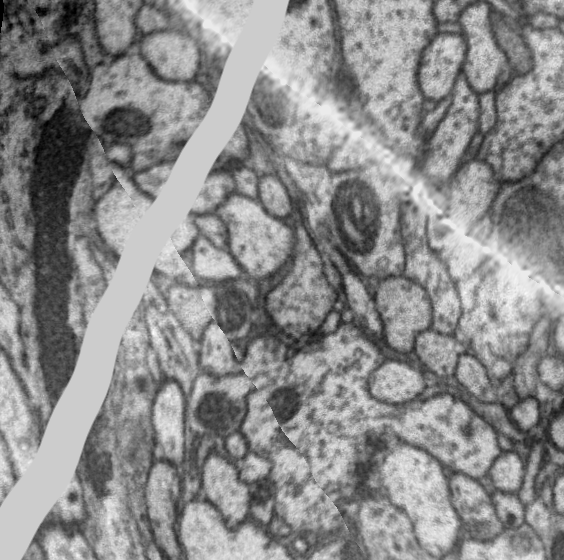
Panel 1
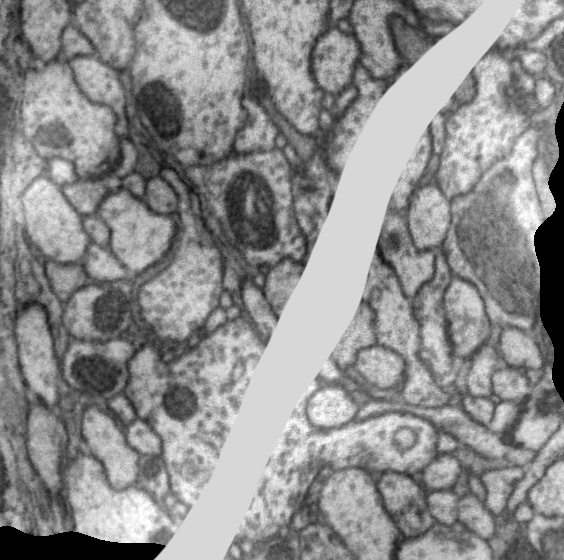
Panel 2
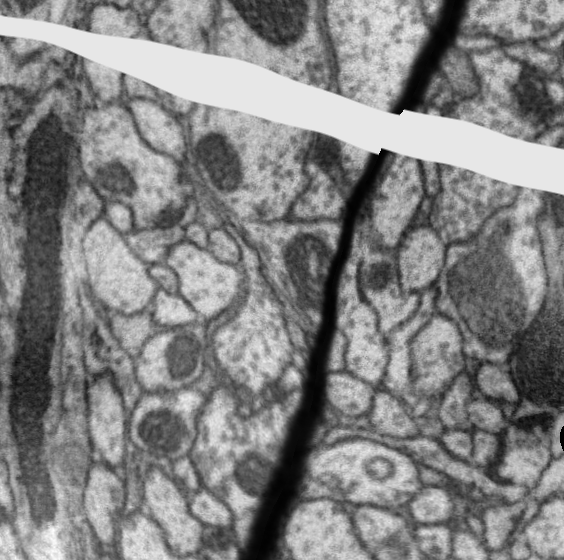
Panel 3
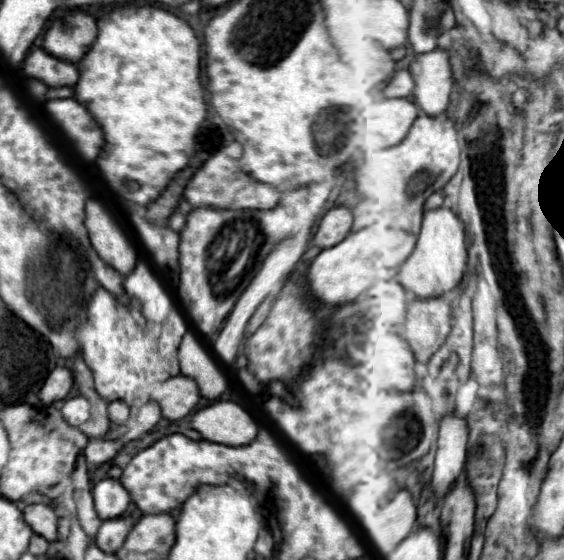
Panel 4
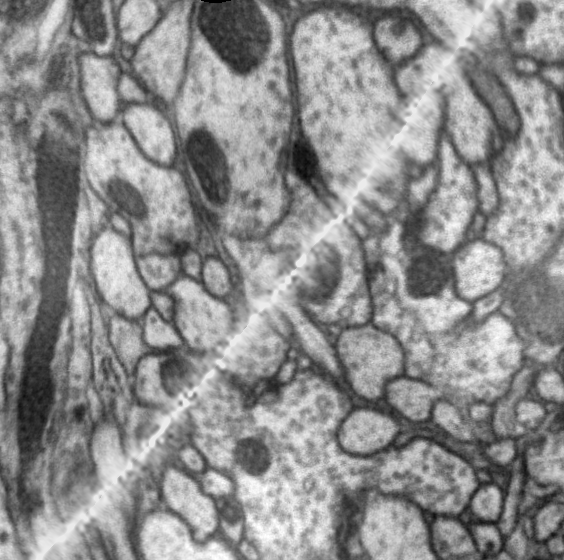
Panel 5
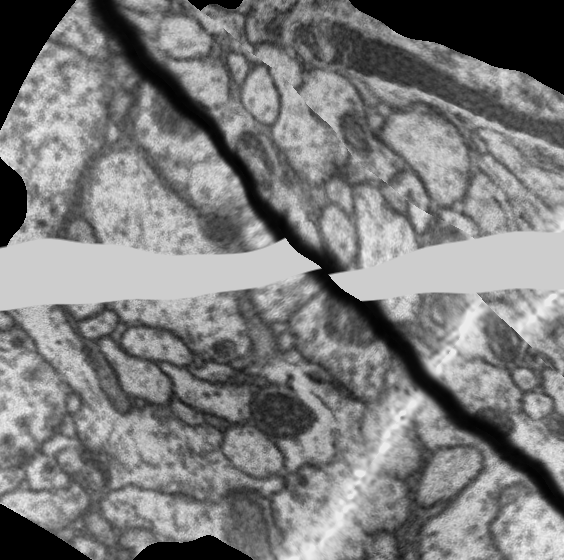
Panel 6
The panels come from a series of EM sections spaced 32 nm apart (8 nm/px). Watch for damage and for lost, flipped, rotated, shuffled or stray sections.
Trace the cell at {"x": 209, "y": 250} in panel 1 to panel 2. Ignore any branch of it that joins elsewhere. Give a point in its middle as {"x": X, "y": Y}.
{"x": 101, "y": 264}

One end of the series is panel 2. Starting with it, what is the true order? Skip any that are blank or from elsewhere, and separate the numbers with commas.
2, 3, 1, 5, 4, 6

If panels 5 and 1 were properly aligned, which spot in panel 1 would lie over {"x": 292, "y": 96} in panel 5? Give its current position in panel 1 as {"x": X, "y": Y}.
{"x": 334, "y": 30}

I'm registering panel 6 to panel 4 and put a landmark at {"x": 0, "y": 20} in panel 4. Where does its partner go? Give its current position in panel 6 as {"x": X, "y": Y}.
{"x": 31, "y": 329}

